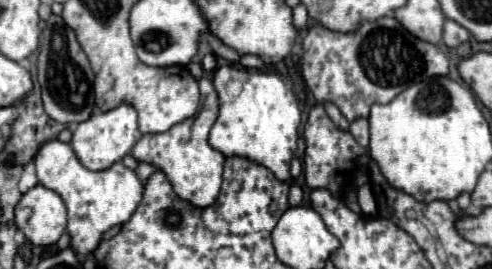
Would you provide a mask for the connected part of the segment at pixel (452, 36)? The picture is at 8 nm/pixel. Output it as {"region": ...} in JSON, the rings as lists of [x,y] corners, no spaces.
{"region":[[[453,20],[445,22],[445,26],[443,26],[443,42],[445,42],[447,48],[457,48],[459,44],[463,44],[467,40],[469,40],[469,32],[463,26],[455,24]]]}

